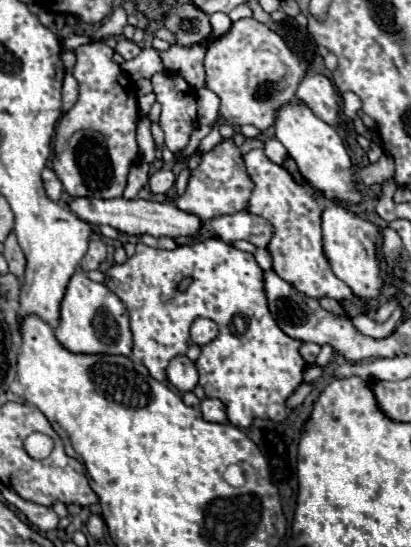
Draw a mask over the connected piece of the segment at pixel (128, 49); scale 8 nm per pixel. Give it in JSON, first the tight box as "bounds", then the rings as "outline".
{"bounds":[118,38,140,60],"outline":[[[120,38],[118,40],[118,52],[124,56],[124,60],[132,60],[134,56],[138,56],[140,54],[140,46],[138,44],[134,44],[134,42],[130,42],[130,40],[126,40],[126,38]]]}

